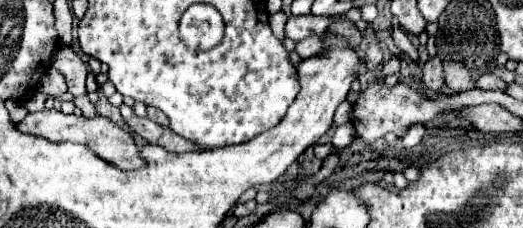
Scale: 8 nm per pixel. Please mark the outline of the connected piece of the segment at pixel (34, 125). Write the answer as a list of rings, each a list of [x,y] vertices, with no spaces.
[[[56,109],[52,111],[38,111],[38,113],[28,113],[20,123],[18,129],[22,129],[24,133],[36,135],[36,137],[44,137],[48,141],[72,141],[72,143],[82,143],[86,145],[90,151],[94,151],[102,161],[116,165],[118,169],[124,171],[132,171],[132,169],[140,169],[146,165],[146,161],[140,157],[140,149],[134,143],[132,135],[124,129],[120,129],[116,123],[104,119],[104,117],[94,117],[94,119],[86,119],[86,117],[76,117],[76,115],[64,115]]]

